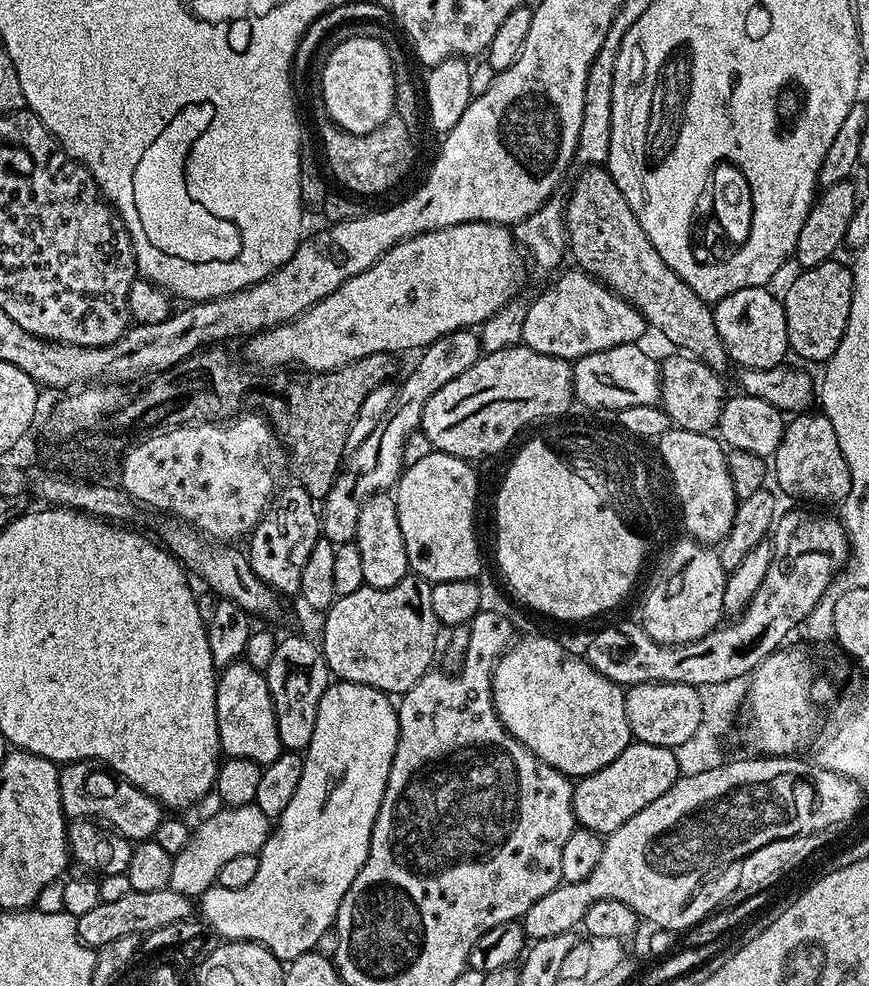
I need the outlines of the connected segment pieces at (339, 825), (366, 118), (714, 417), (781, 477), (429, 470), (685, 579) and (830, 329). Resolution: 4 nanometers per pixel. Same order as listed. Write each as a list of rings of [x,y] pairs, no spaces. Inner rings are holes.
[[[348,680],[329,683],[328,689],[322,694],[322,702],[318,702],[318,718],[314,722],[314,734],[303,753],[304,769],[302,770],[302,779],[298,782],[298,790],[294,790],[294,798],[290,798],[290,806],[286,806],[284,813],[279,816],[272,835],[268,837],[268,841],[264,843],[264,849],[258,854],[260,857],[258,872],[246,886],[238,889],[213,886],[206,889],[198,898],[198,916],[199,912],[201,916],[199,919],[205,925],[208,923],[220,935],[221,941],[253,940],[255,944],[266,946],[266,950],[270,950],[270,954],[274,954],[282,962],[291,962],[294,958],[313,951],[318,938],[321,938],[322,934],[325,934],[328,929],[335,925],[336,915],[342,906],[342,898],[346,898],[346,890],[350,890],[354,878],[358,878],[358,870],[362,870],[368,857],[374,822],[378,810],[382,806],[394,750],[398,746],[398,718],[396,717],[398,708],[393,701],[391,704],[388,700],[391,700],[389,693],[379,692],[377,688],[371,688],[365,684],[351,684]]]
[[[359,34],[349,35],[346,42],[342,42],[330,54],[324,71],[319,73],[320,92],[324,95],[324,108],[327,119],[355,136],[366,134],[380,124],[385,124],[395,109],[396,76],[392,69],[390,54],[386,46],[373,38],[364,38]]]
[[[680,352],[673,353],[660,362],[661,407],[677,427],[694,433],[709,433],[719,425],[722,406],[728,397],[723,377],[703,360]]]
[[[809,410],[796,414],[785,423],[782,442],[778,442],[770,468],[776,471],[775,487],[781,493],[784,491],[786,495],[793,496],[796,502],[806,502],[804,500],[810,498],[816,502],[838,504],[849,496],[852,481],[850,468],[838,444],[834,426],[821,411]]]
[[[432,451],[426,454],[426,458],[413,465],[405,467],[395,485],[396,509],[398,510],[398,526],[402,526],[402,538],[406,542],[406,558],[409,569],[415,575],[431,580],[433,584],[438,582],[450,582],[451,580],[476,580],[480,572],[480,544],[476,541],[476,472],[473,465],[460,456],[451,456],[445,452]]]
[[[683,538],[660,561],[656,564],[656,569],[652,572],[652,577],[648,580],[648,593],[644,596],[644,601],[640,604],[640,616],[638,622],[654,638],[654,642],[659,644],[685,644],[694,642],[706,634],[710,634],[714,629],[721,627],[725,619],[724,603],[722,594],[724,593],[724,581],[726,573],[720,561],[719,551],[715,547],[702,544],[691,538]]]
[[[833,258],[813,268],[805,268],[792,280],[792,285],[782,292],[786,314],[788,347],[804,360],[828,361],[838,350],[842,334],[846,334],[846,322],[850,318],[852,301],[852,270],[846,263],[839,264]]]

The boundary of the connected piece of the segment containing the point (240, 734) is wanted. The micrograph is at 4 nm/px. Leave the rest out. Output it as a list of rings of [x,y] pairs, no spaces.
[[[242,658],[223,669],[216,682],[216,709],[220,750],[225,757],[250,758],[250,762],[263,766],[280,756],[278,722],[265,673]]]

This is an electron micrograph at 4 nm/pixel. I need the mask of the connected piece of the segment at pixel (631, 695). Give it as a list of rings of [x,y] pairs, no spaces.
[[[633,684],[625,691],[626,722],[639,743],[674,749],[682,745],[702,722],[702,705],[691,684]]]

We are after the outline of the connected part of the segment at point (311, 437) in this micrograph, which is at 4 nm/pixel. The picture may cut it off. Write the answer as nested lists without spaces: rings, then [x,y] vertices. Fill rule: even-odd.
[[[387,352],[370,354],[332,372],[311,373],[307,377],[309,380],[291,380],[288,376],[280,376],[284,374],[268,374],[260,384],[261,389],[253,390],[253,398],[264,407],[263,415],[286,449],[290,472],[292,468],[296,475],[295,483],[306,489],[313,500],[323,501],[334,485],[348,448],[350,426],[354,426],[358,410],[362,410],[366,394],[393,379],[396,364],[392,360],[395,359]]]

